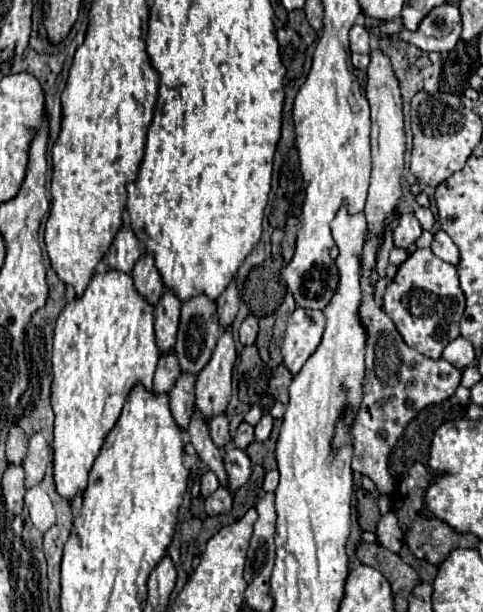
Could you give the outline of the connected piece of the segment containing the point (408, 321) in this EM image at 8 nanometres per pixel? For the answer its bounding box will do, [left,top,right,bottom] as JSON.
[383,248,465,360]

